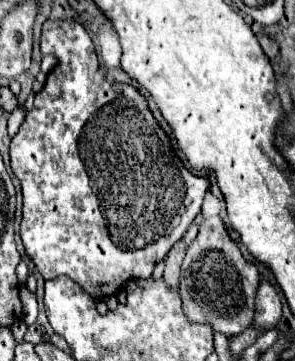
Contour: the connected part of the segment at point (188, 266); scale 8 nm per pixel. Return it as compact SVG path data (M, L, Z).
M220 216L204 220L196 240L188 246L180 272L180 298L186 318L208 322L214 332L222 332L228 338L242 334L254 318L258 284L260 276L256 266L244 260L238 246L230 240Z

